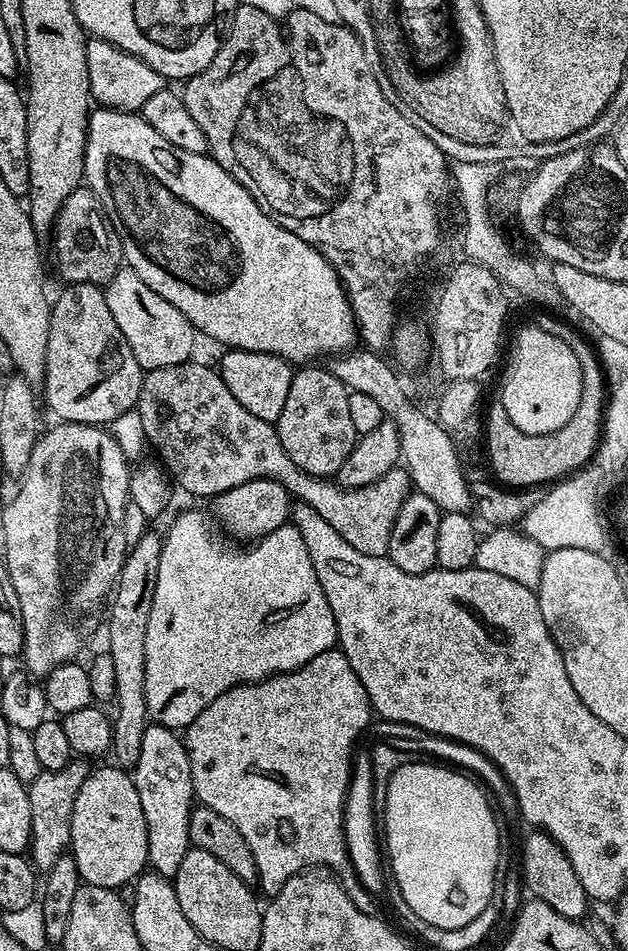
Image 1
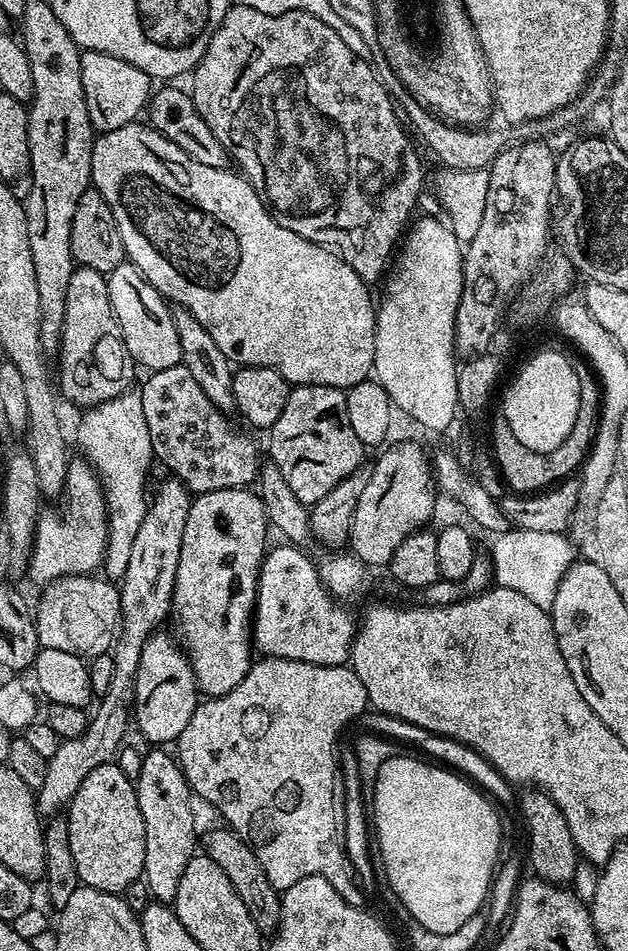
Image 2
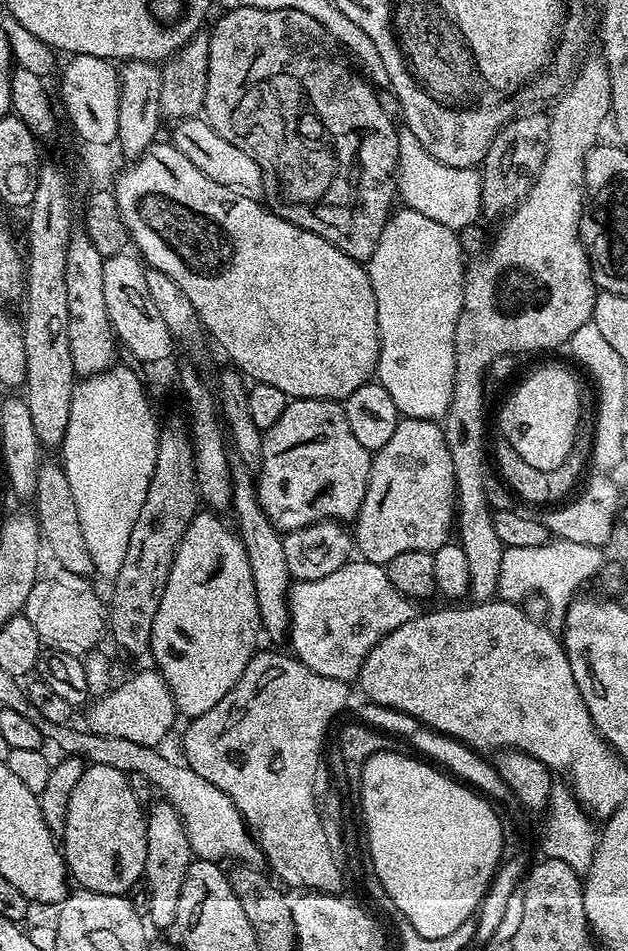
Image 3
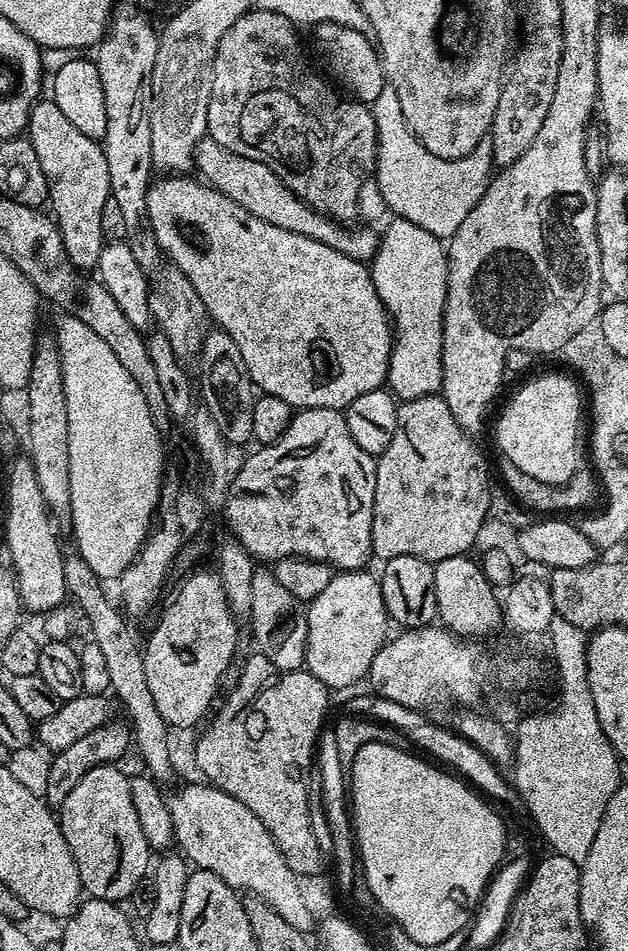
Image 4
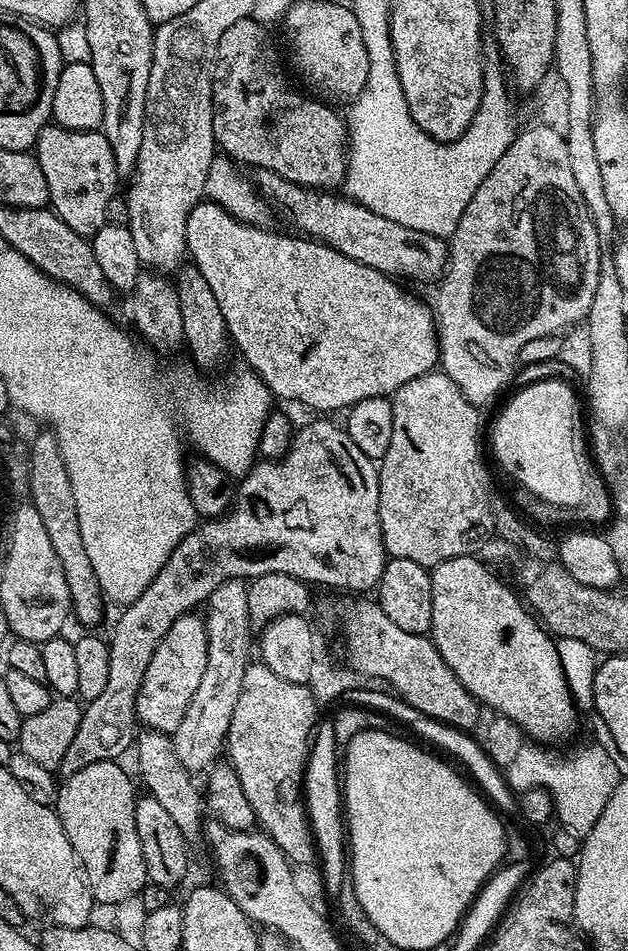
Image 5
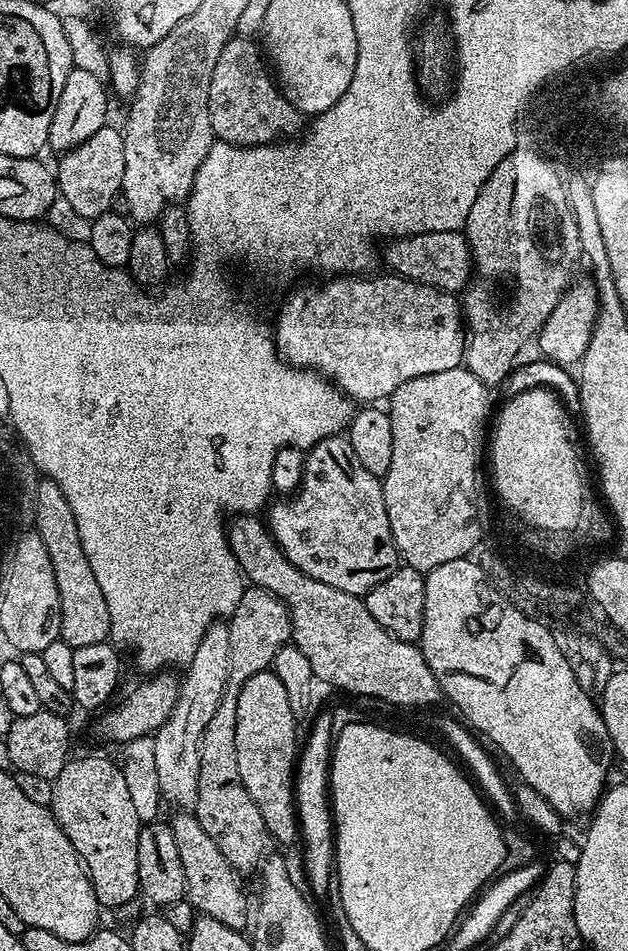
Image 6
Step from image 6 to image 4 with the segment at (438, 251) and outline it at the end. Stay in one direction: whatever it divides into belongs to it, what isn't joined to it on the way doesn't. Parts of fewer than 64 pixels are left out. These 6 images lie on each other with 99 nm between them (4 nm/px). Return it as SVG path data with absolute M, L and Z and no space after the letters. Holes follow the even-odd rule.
M205 138L200 140L196 147L194 168L197 173L200 171L198 176L203 183L209 184L211 188L218 189L222 194L226 194L226 198L238 202L238 206L250 210L250 214L254 214L254 218L262 218L262 222L270 222L270 226L279 226L280 229L290 230L293 234L302 234L306 238L314 238L314 242L322 242L326 246L330 246L334 250L361 262L371 261L376 253L377 229L352 228L356 226L345 226L341 221L333 220L330 216L323 216L321 212L314 210L302 198L294 195L284 185L282 178L278 178L278 174L274 174L274 170L270 170L270 166L262 166L262 162L254 162L254 158L234 154L234 150L226 150L226 146L218 146L218 142L214 142L211 138Z

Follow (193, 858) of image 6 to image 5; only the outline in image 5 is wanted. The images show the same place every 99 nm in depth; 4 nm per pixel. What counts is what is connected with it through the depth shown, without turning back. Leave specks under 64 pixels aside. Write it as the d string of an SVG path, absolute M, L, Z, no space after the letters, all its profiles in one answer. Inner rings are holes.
M141 729L134 741L134 753L147 793L156 798L158 803L173 817L173 821L180 827L184 837L193 840L201 835L204 817L204 798L200 789L192 782L191 773L185 770L174 750L171 737L167 733L156 732L152 729Z

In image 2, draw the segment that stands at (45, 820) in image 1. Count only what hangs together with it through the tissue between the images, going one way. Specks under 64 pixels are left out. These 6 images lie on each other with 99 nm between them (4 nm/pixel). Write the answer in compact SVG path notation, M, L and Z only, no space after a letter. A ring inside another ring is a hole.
M167 478L168 480L164 480L160 485L156 488L156 493L151 493L150 499L147 501L144 517L142 518L142 524L138 526L138 532L134 534L134 546L130 546L130 560L126 562L126 570L124 571L124 575L120 577L118 581L118 587L120 592L120 613L119 613L119 621L118 621L118 631L115 633L114 643L110 649L110 655L112 657L112 677L110 678L110 686L106 686L106 690L104 692L99 693L96 705L95 712L91 713L89 717L89 722L87 726L87 730L85 730L82 734L78 736L78 738L68 739L61 741L59 747L56 748L54 754L50 757L47 764L46 776L43 778L42 786L36 790L36 802L37 802L37 811L40 812L41 815L44 816L52 816L57 812L56 810L60 809L60 811L67 807L67 804L73 798L73 794L77 792L78 786L81 785L83 778L90 774L91 770L96 769L98 766L106 763L111 763L113 758L117 755L121 744L125 741L124 736L126 734L126 728L130 726L130 721L132 718L132 710L131 706L133 701L136 698L136 671L138 670L138 662L142 658L142 650L144 649L144 643L148 641L149 638L154 635L157 631L157 628L160 619L165 615L166 617L169 615L171 601L172 601L172 586L176 581L176 566L178 562L178 554L180 553L180 546L182 544L182 530L186 530L186 514L188 513L188 506L190 503L190 493L187 488L184 487L183 484L180 483L179 480L175 478Z

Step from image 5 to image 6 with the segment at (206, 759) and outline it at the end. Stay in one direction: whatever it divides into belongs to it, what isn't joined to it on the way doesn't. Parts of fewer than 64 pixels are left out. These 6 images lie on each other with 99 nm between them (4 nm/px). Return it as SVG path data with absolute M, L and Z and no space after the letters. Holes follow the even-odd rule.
M224 622L211 624L194 650L194 658L183 669L180 693L170 718L151 737L154 742L154 767L158 769L161 797L176 810L195 809L198 798L198 766L200 765L200 739L218 710L218 702L228 685L230 662L230 634Z

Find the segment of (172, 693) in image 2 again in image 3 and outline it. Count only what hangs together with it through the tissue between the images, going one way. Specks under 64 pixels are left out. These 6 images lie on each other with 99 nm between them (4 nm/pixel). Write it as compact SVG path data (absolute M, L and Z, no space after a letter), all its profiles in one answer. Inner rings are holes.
M155 670L140 672L137 676L130 677L125 684L117 683L112 691L99 697L88 710L86 728L93 736L127 738L130 742L138 742L138 746L155 748L167 732L175 729L178 724L174 698L166 682Z

